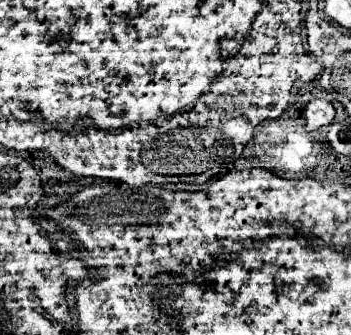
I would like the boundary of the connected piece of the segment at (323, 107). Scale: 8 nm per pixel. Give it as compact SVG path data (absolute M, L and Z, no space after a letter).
M314 96L306 104L306 128L308 130L322 128L322 126L330 124L332 118L334 118L334 106L332 106L332 102Z

